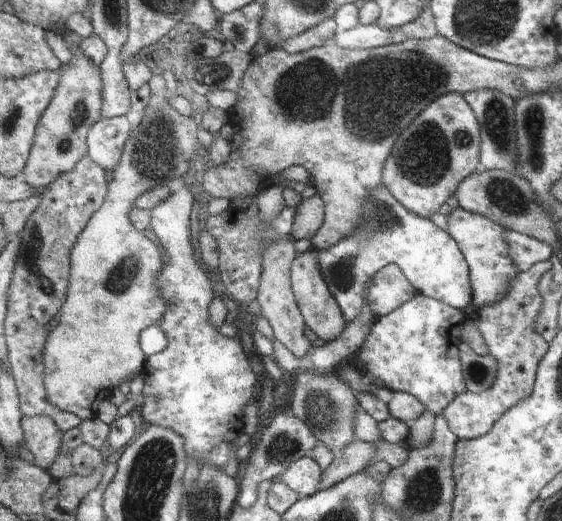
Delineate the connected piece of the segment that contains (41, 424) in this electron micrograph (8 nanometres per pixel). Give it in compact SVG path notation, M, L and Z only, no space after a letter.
M24 416L21 418L21 430L35 464L47 471L59 454L63 432L48 416Z

